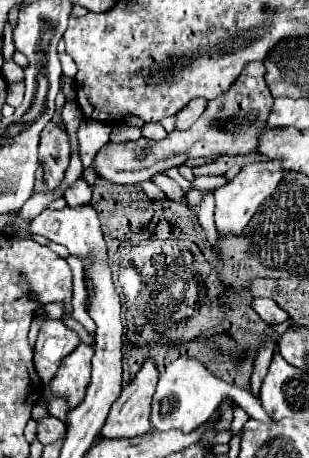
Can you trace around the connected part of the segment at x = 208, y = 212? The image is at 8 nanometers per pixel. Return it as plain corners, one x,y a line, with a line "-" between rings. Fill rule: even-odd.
209,191
203,192
203,199
199,205
200,207
198,219
200,225
205,230
208,242
213,247
214,251
216,251
215,244
218,238
218,234
216,232
216,227
214,223
214,204
214,195

